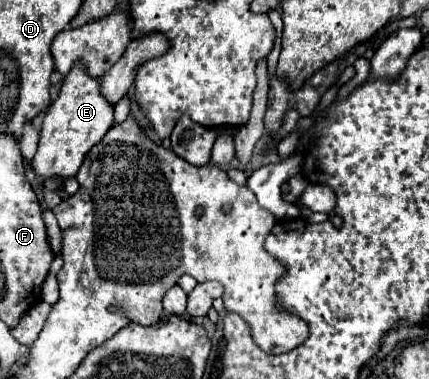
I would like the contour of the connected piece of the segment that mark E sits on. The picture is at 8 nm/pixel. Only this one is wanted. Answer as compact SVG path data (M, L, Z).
M78 60L72 70L66 74L58 98L50 104L46 110L42 130L40 130L40 142L36 156L32 160L32 166L38 176L42 178L68 178L74 176L86 156L86 152L102 140L102 136L108 132L108 128L114 122L114 106L108 104L108 100L100 94L100 78L94 78L88 74L82 60Z

